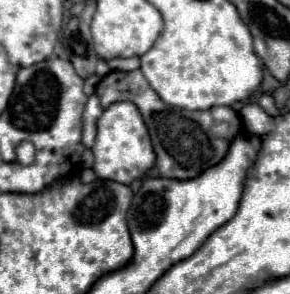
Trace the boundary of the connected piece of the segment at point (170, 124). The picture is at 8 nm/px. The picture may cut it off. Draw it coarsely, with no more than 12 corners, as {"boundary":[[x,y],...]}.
{"boundary":[[139,69],[97,85],[105,109],[133,101],[163,177],[219,163],[243,125],[231,107],[165,105]]}

